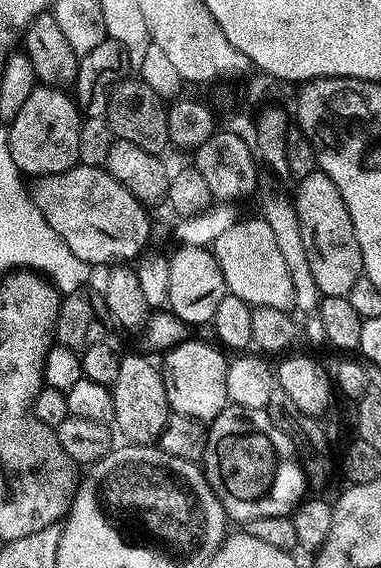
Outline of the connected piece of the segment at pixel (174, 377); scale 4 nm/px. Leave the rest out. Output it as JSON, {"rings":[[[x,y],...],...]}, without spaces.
{"rings":[[[188,338],[182,340],[177,347],[170,348],[162,357],[161,371],[165,382],[167,407],[174,415],[210,422],[217,418],[217,414],[221,414],[221,410],[229,407],[225,390],[229,360],[218,352],[220,349],[214,343],[211,344]]]}

